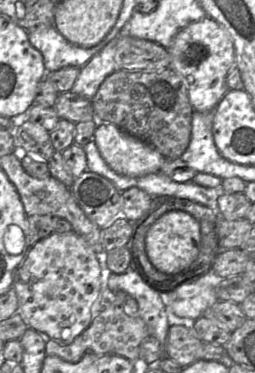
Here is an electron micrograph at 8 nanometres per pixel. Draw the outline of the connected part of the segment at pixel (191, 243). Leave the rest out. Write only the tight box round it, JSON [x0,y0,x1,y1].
[145,210,201,274]

